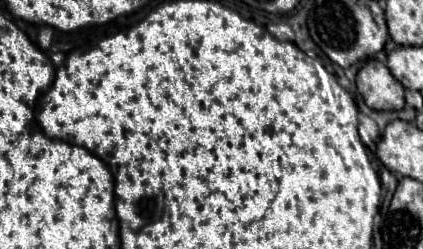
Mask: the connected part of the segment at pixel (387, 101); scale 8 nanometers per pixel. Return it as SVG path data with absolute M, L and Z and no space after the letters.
M370 58L358 70L356 88L366 106L374 110L402 110L404 106L404 86L394 80L386 64L376 58Z

